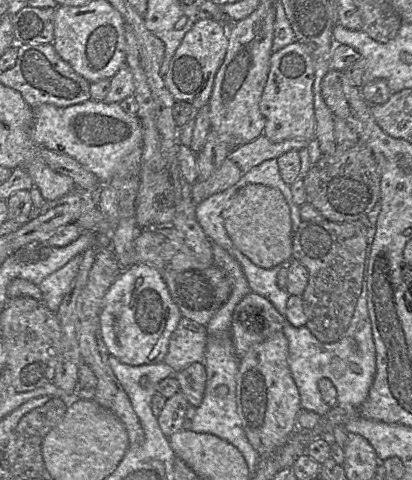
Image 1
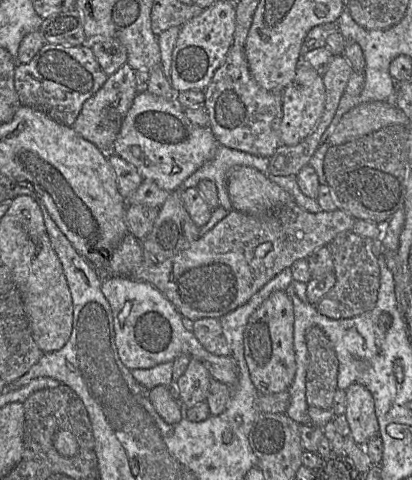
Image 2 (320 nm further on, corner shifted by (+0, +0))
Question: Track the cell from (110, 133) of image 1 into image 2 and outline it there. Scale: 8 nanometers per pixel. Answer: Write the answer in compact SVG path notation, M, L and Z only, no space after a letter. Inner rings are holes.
M147 90L138 93L127 112L113 144L112 154L132 164L144 180L151 180L157 186L168 192L183 188L184 181L212 160L216 154L219 142L209 127L200 127L193 124L185 115L184 108L178 102L157 97Z

